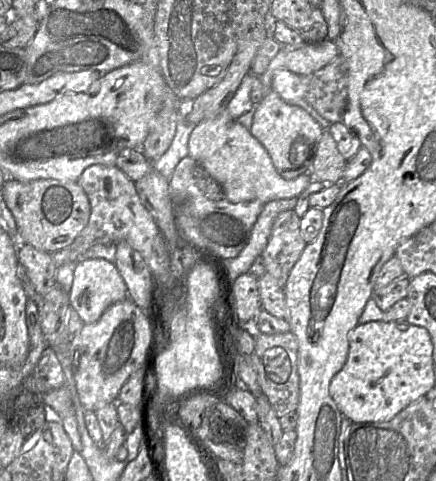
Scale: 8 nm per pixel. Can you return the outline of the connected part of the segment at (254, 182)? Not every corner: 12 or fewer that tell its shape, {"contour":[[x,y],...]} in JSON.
{"contour":[[227,108],[194,127],[193,158],[232,203],[298,198]]}

